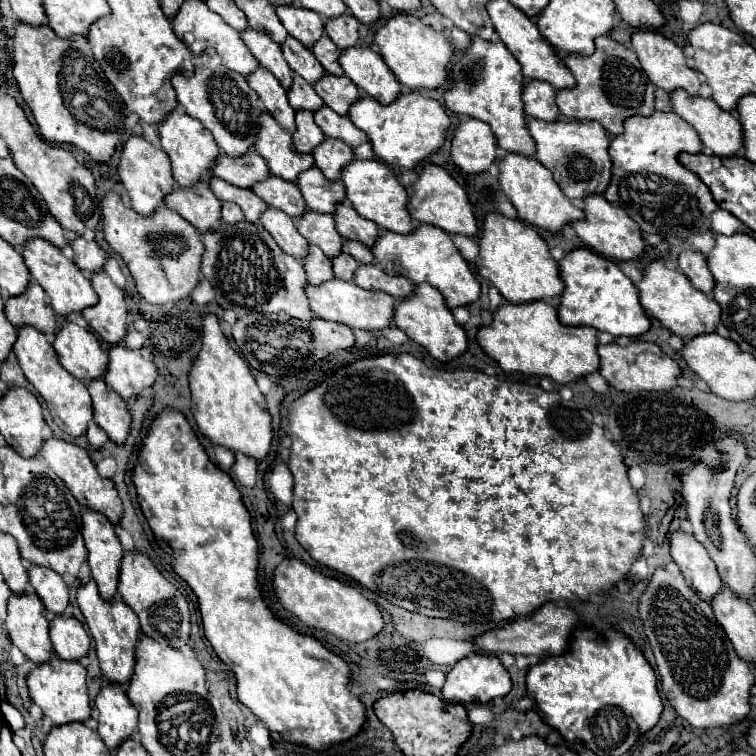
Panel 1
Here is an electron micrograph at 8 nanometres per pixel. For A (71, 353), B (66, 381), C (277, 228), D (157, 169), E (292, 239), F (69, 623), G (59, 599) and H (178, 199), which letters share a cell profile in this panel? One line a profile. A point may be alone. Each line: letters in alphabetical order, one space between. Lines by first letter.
A
B
C E
D
F
G
H

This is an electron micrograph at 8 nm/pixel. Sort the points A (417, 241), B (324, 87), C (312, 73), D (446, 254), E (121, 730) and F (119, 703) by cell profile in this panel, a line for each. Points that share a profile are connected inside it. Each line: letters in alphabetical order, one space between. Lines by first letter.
A D
B
C
E F

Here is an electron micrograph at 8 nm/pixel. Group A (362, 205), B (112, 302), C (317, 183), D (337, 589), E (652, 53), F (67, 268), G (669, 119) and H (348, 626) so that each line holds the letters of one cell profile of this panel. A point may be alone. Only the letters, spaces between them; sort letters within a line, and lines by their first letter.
A
B
C
D H
E
F
G

